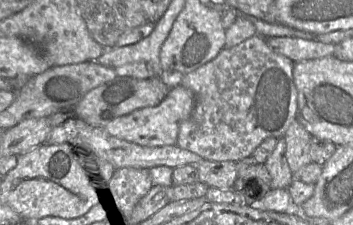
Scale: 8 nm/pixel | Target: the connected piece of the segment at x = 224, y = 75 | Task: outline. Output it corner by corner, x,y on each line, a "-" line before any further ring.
255,35
241,44
231,47
223,48
218,56
210,62
204,64
193,72
184,75
181,85
191,90
195,96
195,106
190,117
183,121
179,127
179,133
176,145
182,149
195,153
209,161
231,161
238,163
239,161
253,155
254,150
267,138
282,138
284,137
287,129
297,116
297,97
298,92
293,80
294,62
288,57
275,52
269,47
264,37

